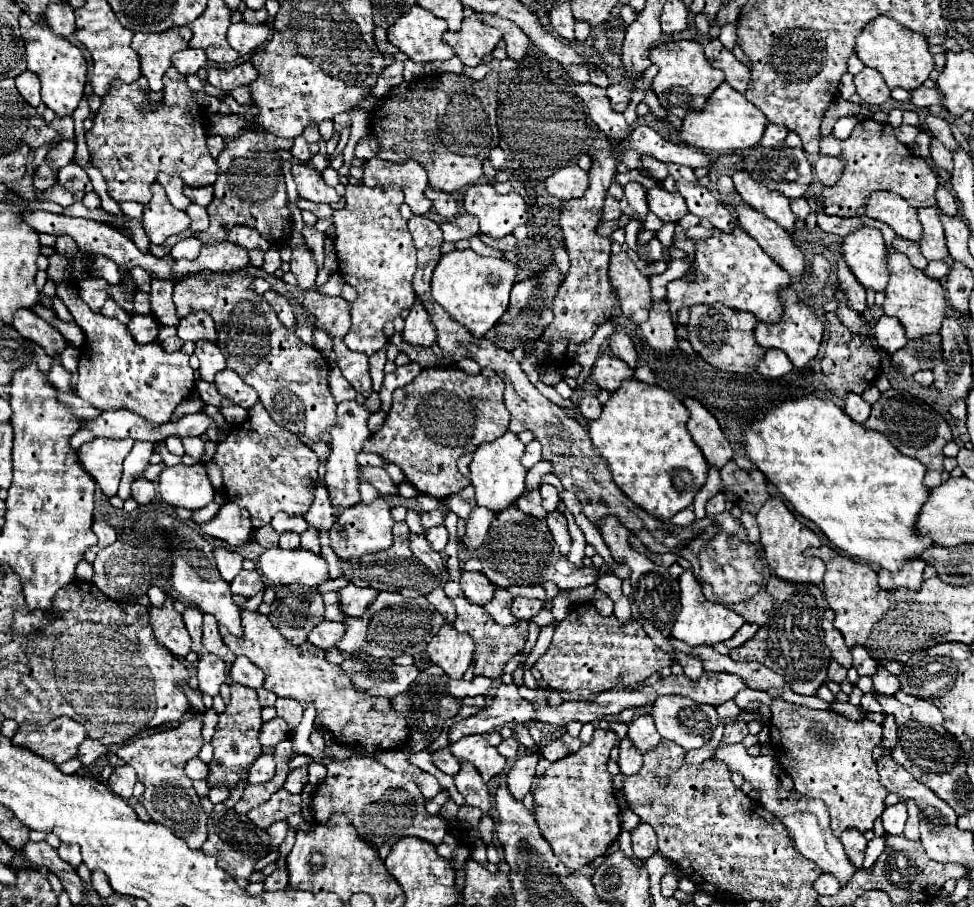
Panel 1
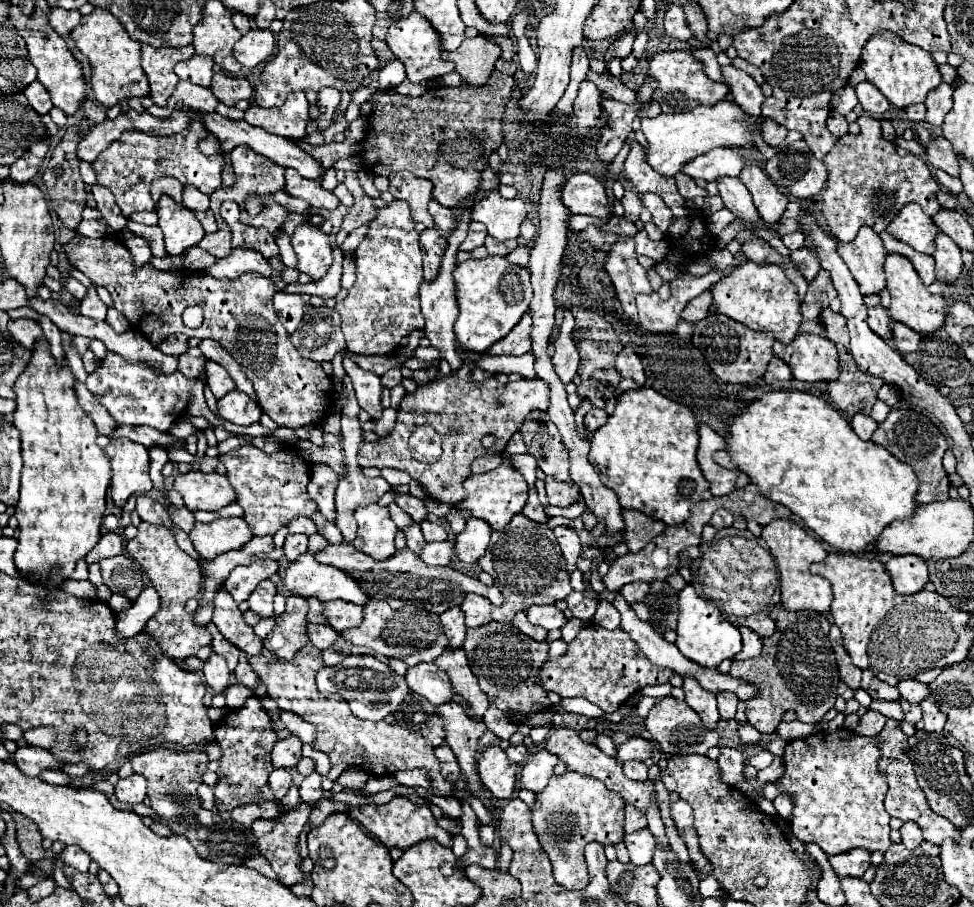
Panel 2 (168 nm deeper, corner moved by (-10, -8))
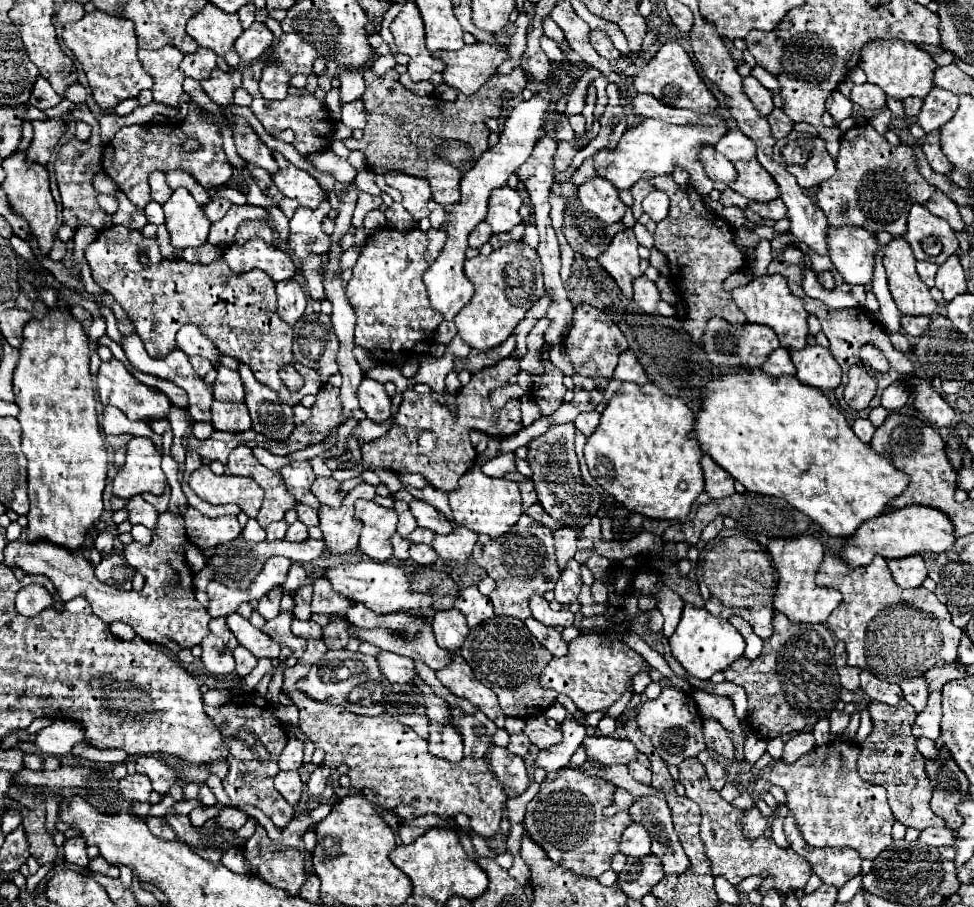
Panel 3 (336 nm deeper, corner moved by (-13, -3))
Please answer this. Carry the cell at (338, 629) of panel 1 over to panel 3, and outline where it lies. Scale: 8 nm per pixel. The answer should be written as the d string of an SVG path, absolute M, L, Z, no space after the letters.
M292 621L292 633L304 639L322 639L322 627L316 621Z

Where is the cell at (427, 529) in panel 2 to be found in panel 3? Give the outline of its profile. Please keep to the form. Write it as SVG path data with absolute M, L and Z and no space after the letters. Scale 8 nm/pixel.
M416 527L414 529L414 533L410 533L410 537L408 537L408 541L412 541L412 543L426 543L426 545L430 545L432 541L434 541L434 531L430 531L430 529L422 529L422 527Z

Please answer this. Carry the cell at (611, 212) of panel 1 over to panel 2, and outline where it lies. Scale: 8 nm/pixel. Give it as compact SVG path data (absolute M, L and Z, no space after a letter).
M625 190L625 196L621 200L623 208L625 208L625 218L629 218L631 222L637 222L639 220L639 214L643 210L643 202L641 202L641 196L633 190Z

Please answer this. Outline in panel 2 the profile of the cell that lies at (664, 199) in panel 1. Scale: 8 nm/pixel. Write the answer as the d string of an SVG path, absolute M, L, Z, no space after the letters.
M643 194L643 204L651 210L651 222L661 230L667 232L671 222L671 210L665 206L665 202L657 194Z

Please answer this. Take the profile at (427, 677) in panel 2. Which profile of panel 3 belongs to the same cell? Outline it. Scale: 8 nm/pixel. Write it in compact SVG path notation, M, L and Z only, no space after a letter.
M382 651L378 655L378 665L380 665L382 673L388 677L390 683L414 685L414 677L418 677L414 661L410 657L402 657L402 655L396 655L396 653Z

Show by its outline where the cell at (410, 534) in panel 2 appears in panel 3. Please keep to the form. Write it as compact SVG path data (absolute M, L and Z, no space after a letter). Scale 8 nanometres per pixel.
M394 501L394 509L398 513L398 533L402 537L408 537L418 527L418 523L414 521L414 515L410 513L408 503L404 503L404 501Z

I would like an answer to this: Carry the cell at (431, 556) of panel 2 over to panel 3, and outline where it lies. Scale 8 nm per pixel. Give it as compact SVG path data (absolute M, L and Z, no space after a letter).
M412 543L410 545L410 559L418 565L434 565L438 561L438 553L434 553L432 545Z

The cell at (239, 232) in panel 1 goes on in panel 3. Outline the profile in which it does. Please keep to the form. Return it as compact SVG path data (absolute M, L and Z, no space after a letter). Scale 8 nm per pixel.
M244 221L240 227L238 227L238 233L236 233L236 243L238 245L244 245L248 239L252 237L260 237L264 239L266 243L272 243L272 229L266 221Z

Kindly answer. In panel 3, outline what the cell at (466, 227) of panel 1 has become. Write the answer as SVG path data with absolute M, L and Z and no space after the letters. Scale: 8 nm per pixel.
M482 221L482 223L480 223L480 225L476 225L476 227L474 227L474 231L470 233L470 247L480 249L480 247L490 239L490 235L492 235L490 225L488 225L486 221Z

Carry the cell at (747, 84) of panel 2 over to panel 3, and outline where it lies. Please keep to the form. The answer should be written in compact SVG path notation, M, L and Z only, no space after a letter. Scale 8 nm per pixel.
M752 75L744 77L742 87L744 87L746 97L748 97L748 99L754 103L754 107L760 111L760 115L766 117L766 115L774 109L774 105L772 105L772 93L770 93L756 77L752 77Z

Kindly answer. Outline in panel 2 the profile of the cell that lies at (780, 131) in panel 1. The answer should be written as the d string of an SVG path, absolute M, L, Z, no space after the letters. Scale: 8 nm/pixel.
M765 118L765 120L761 122L761 132L763 132L763 138L765 138L771 146L781 144L781 142L785 140L785 136L787 136L787 128L781 126L781 124L777 124L777 122L771 120L771 118Z

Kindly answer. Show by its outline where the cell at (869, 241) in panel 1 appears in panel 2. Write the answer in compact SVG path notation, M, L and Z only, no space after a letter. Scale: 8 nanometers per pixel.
M863 226L855 240L847 244L839 242L837 252L851 270L863 294L879 294L885 288L883 262L887 252L883 250L883 244L869 226Z

